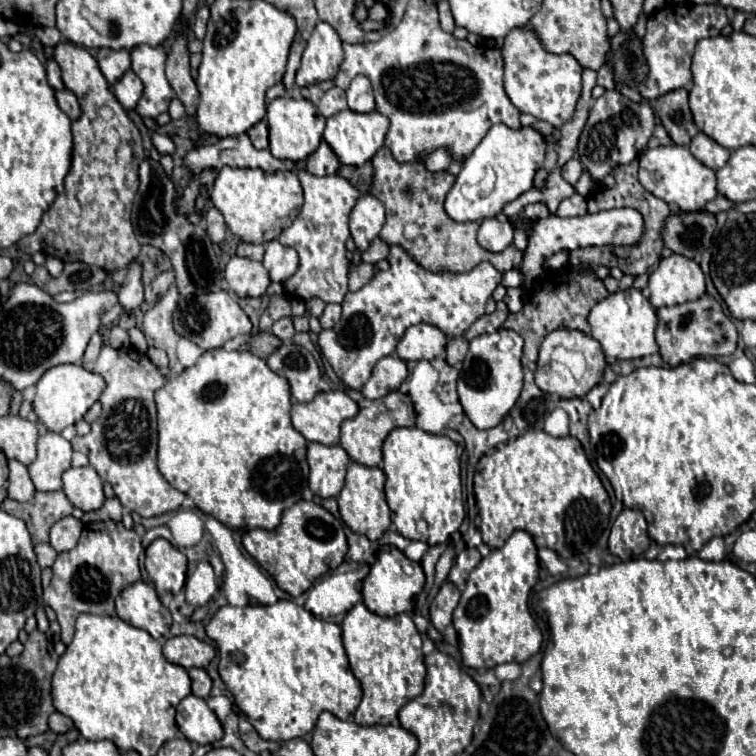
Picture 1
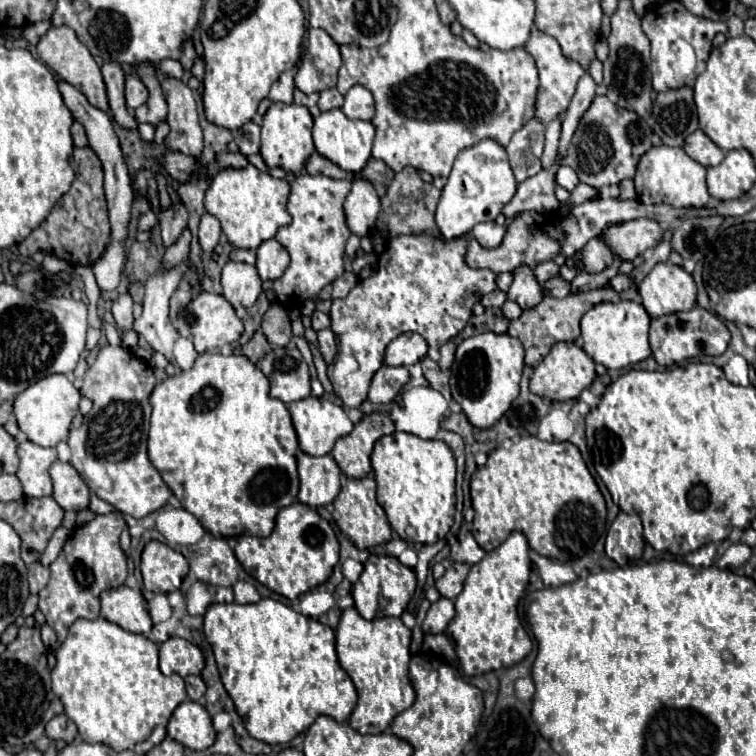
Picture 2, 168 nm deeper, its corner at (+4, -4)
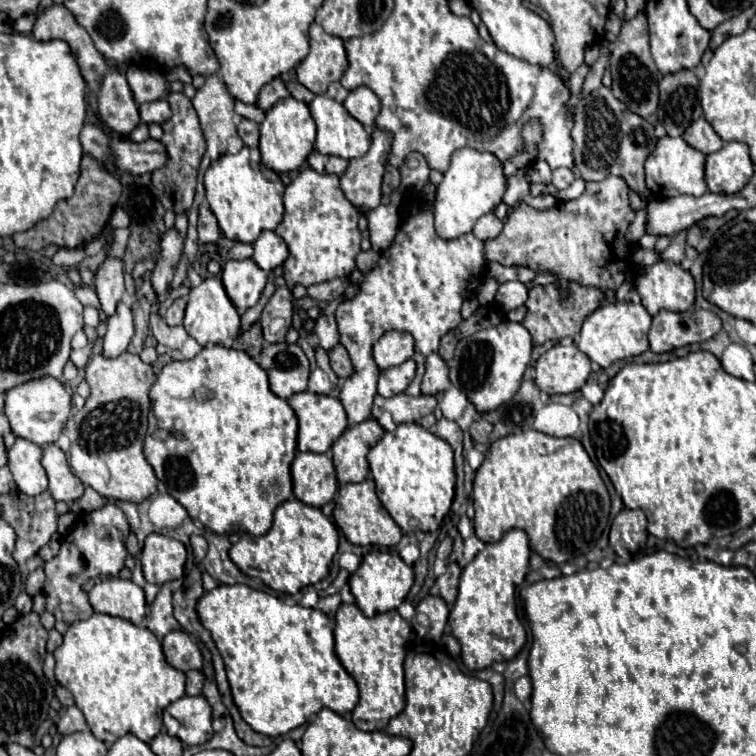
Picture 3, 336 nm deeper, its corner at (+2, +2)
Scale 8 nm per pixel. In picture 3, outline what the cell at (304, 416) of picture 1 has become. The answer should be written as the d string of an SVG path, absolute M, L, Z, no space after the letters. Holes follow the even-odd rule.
M301 392L287 402L299 422L299 452L327 452L347 428L347 414L337 398Z

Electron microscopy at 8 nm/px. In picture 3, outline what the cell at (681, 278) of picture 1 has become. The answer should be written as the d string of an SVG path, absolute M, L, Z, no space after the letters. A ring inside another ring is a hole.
M669 260L645 266L635 278L635 288L651 316L659 310L685 312L693 308L695 302L693 276Z

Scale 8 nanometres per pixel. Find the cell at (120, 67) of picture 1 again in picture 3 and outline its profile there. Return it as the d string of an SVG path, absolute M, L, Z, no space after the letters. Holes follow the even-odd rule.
M115 70L107 72L103 78L99 92L99 114L103 124L117 134L131 134L141 122L127 78Z

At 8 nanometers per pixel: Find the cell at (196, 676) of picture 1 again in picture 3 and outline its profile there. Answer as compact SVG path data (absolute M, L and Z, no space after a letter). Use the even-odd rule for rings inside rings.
M189 670L189 672L187 672L187 690L185 690L185 694L187 694L187 696L197 696L197 694L201 694L203 682L205 682L205 676L203 676L199 670Z

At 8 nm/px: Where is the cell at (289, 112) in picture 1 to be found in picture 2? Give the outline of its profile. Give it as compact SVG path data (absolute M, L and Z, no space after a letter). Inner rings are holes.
M273 102L265 112L261 124L261 156L265 164L269 168L279 166L285 172L299 172L305 166L307 158L315 152L311 130L313 130L313 116L305 106Z

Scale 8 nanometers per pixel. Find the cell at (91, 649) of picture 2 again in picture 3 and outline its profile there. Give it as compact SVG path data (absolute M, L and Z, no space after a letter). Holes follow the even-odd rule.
M93 614L87 620L71 624L63 634L63 644L53 652L53 656L57 660L57 682L73 694L77 708L85 714L89 730L105 744L113 744L125 734L133 734L143 742L153 740L153 736L157 736L163 728L163 708L185 696L185 674L165 662L161 642L155 638L155 634L123 618Z

